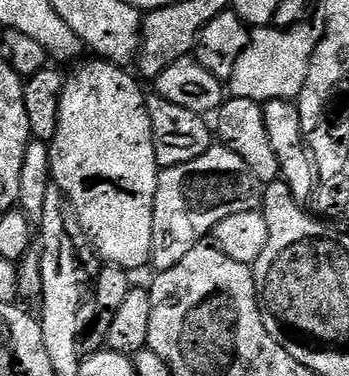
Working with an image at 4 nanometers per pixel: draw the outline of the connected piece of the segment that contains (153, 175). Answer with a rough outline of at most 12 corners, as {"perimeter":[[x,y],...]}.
{"perimeter":[[63,79],[50,174],[106,264],[151,263],[147,93]]}

